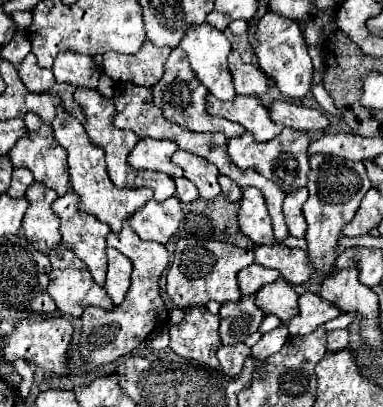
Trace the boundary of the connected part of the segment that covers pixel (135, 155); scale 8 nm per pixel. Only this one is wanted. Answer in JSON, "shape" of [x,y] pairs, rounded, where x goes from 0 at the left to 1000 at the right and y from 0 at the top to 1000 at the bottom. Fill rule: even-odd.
{"shape":[[[371,339],[355,364],[334,383],[334,403],[355,418],[407,418],[428,423],[444,437],[475,432],[475,413],[449,403],[444,383],[465,369],[460,349],[449,344],[402,344],[402,339]]]}

